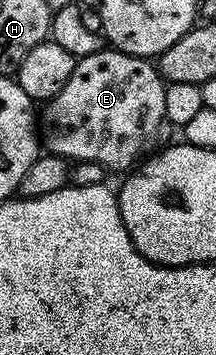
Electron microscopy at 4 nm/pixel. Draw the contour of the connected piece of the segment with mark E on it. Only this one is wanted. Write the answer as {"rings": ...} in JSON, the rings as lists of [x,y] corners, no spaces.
{"rings":[[[113,47],[103,48],[101,53],[93,53],[75,60],[68,83],[60,87],[57,95],[45,106],[46,114],[40,117],[40,137],[51,154],[65,157],[71,162],[95,161],[106,170],[135,168],[136,163],[151,156],[163,144],[162,136],[172,129],[164,111],[164,78],[157,68],[145,57],[133,57],[119,53]]]}

